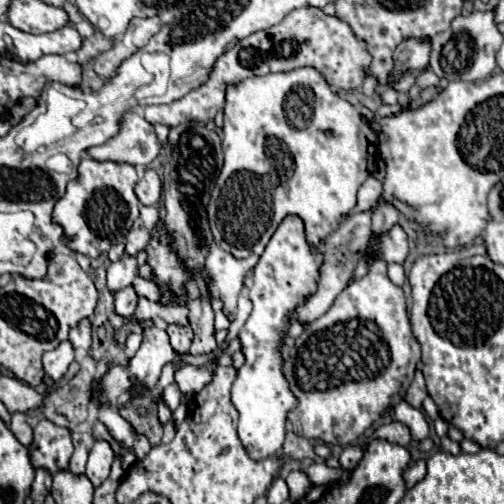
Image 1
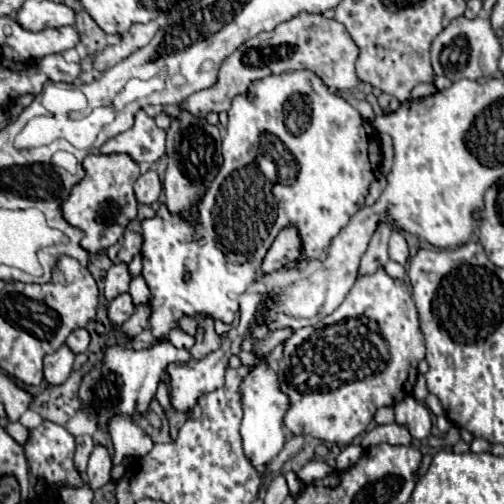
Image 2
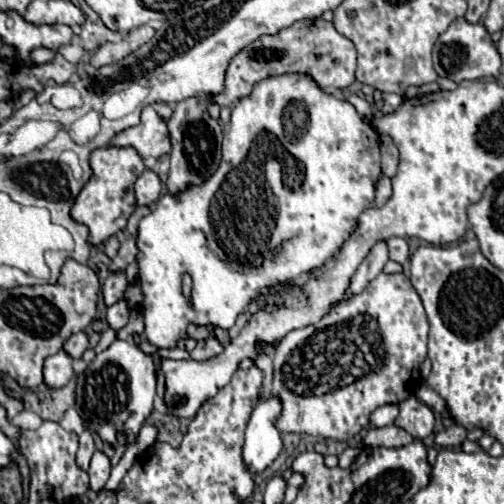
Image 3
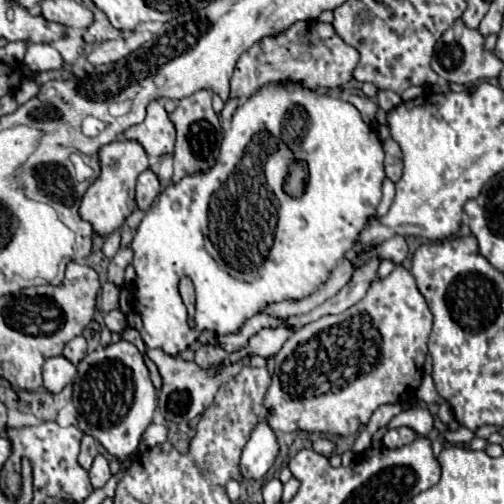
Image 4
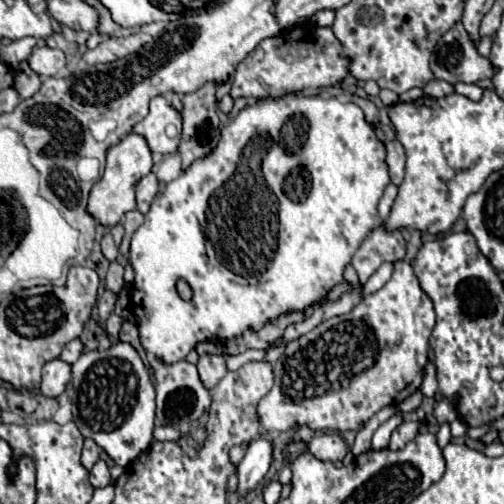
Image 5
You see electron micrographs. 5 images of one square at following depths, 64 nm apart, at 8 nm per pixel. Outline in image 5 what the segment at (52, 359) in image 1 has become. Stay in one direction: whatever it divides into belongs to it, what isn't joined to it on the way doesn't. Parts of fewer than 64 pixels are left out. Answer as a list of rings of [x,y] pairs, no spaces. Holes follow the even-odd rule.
[[[52,360],[44,366],[40,392],[48,398],[58,398],[66,390],[66,384],[70,382],[70,378],[72,378],[70,364],[64,364],[62,360]]]

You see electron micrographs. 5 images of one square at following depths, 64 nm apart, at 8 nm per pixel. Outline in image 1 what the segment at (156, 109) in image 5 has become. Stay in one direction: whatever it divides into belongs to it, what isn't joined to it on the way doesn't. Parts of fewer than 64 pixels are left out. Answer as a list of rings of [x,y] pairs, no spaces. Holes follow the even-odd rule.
[[[129,111],[124,114],[120,132],[106,144],[90,148],[88,154],[96,160],[114,160],[138,166],[150,164],[160,150],[162,144],[154,132],[154,126],[144,116]]]

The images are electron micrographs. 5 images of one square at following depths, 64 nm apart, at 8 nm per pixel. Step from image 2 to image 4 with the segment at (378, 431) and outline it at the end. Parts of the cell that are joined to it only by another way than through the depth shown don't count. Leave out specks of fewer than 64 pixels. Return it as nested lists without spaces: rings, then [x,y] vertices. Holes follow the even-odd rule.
[[[402,426],[402,428],[396,428],[396,430],[388,430],[386,436],[384,436],[384,446],[386,448],[400,448],[400,446],[406,446],[410,444],[412,440],[416,438],[416,432]]]

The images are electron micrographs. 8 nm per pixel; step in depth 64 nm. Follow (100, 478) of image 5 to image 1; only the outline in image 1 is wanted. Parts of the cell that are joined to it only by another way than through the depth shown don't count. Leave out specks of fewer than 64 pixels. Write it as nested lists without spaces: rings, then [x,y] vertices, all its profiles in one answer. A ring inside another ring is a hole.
[[[104,440],[96,442],[92,446],[92,452],[90,452],[88,464],[86,464],[86,476],[90,478],[94,488],[98,488],[110,476],[112,462],[114,462],[114,452],[112,452],[110,444]]]

